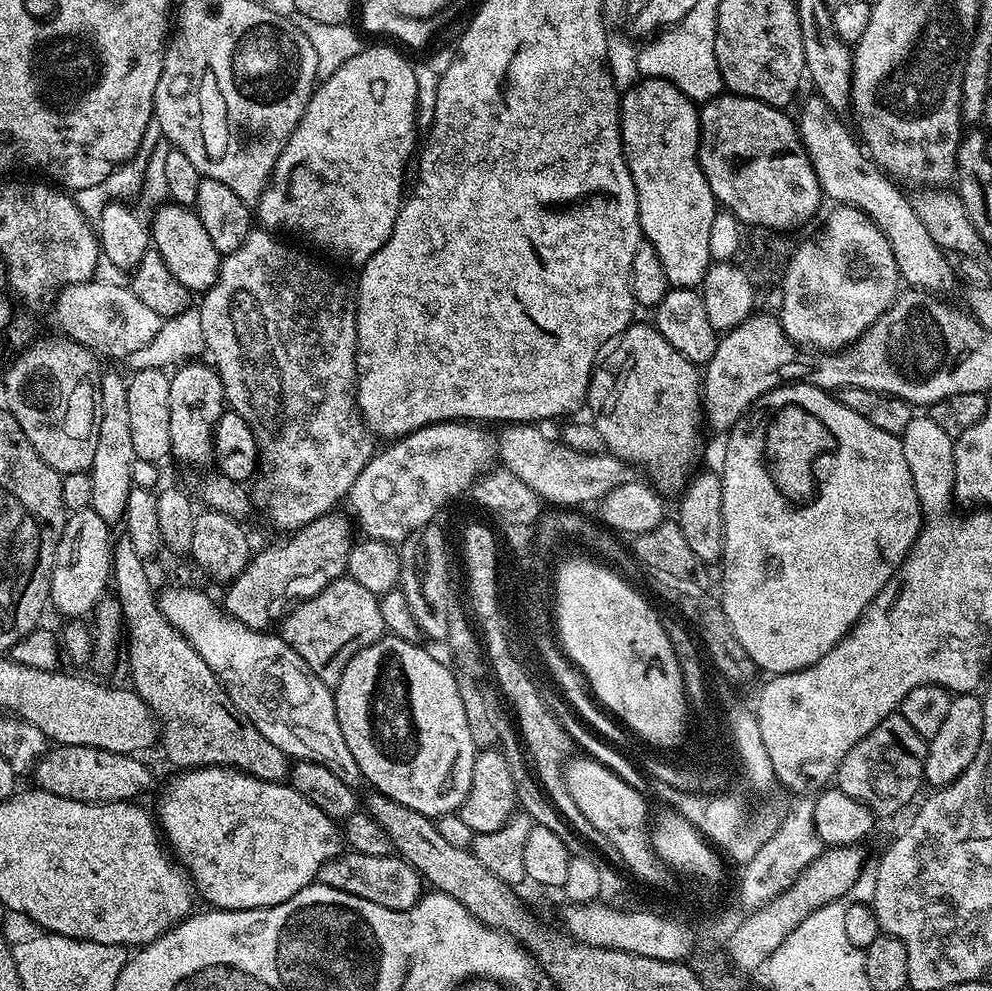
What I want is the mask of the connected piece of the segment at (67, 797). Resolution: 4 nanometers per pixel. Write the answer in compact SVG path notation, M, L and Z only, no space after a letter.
M61 744L47 749L35 761L34 773L41 789L67 802L77 800L90 806L103 806L111 800L131 801L132 796L144 792L152 776L146 765L132 754L98 750L90 746Z

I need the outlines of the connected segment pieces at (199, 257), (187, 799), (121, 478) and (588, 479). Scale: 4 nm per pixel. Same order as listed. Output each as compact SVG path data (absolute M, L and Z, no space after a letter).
M167 206L156 212L156 217L150 220L150 240L162 254L162 262L170 266L170 274L182 282L189 292L203 294L214 287L220 273L222 259L218 250L214 250L214 242L210 242L202 222L196 217L195 211L188 206Z
M219 764L175 774L177 776L165 786L156 808L158 828L170 848L172 843L171 851L174 856L176 851L175 859L190 877L191 887L198 896L200 891L201 898L208 903L205 905L213 909L237 912L243 908L272 908L286 902L294 898L298 890L313 883L326 861L342 851L342 832L337 821L293 790L291 783L260 780L249 772Z
M105 371L98 385L98 446L94 446L94 462L90 469L94 494L91 508L110 526L124 518L126 500L133 482L131 468L137 460L134 442L130 439L130 405L127 404L128 380L116 372Z
M505 423L496 440L500 451L499 462L513 472L530 490L534 490L541 501L552 506L582 506L587 500L597 501L613 486L629 479L629 465L607 451L579 452L566 446L559 439L551 440L544 432L539 432L535 423Z

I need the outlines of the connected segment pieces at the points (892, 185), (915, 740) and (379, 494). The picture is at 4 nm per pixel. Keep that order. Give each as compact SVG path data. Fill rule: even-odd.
M812 94L804 104L804 109L798 115L798 127L800 137L804 142L804 148L808 151L816 177L820 182L821 193L828 196L836 204L853 204L871 217L872 221L880 227L888 236L890 246L894 250L896 265L900 271L900 279L905 285L925 290L937 290L936 288L948 288L952 284L952 268L948 265L949 257L943 248L939 248L930 238L926 226L922 226L922 218L914 214L914 206L907 195L900 193L901 185L893 177L889 176L862 147L861 141L852 137L852 132L840 121L841 117L833 112L832 107L821 96Z
M893 714L882 718L864 738L850 750L838 766L835 787L841 788L855 800L863 800L877 817L892 816L916 796L920 784L925 783L924 759L928 746L924 737L906 722L906 718Z
M476 422L427 424L409 436L393 439L389 443L392 445L382 449L377 456L375 453L358 474L350 493L350 501L356 507L354 518L359 531L361 528L363 535L370 540L401 542L416 528L435 521L451 500L458 499L463 492L465 495L471 489L492 460L488 453L488 436L480 428L483 427Z

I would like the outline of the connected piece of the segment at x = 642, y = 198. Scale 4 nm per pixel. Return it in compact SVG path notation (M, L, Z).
M644 78L627 93L620 102L620 140L624 144L624 157L634 182L640 211L640 231L643 239L654 246L658 258L662 258L662 270L666 270L669 285L674 288L699 289L708 267L713 263L710 254L710 225L718 211L716 196L702 174L698 158L700 149L700 113L687 94L669 80Z

